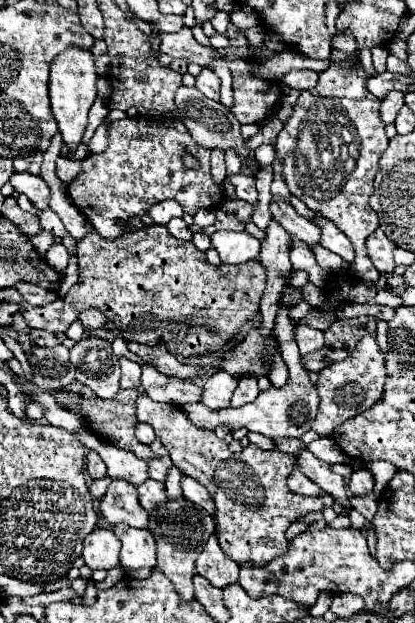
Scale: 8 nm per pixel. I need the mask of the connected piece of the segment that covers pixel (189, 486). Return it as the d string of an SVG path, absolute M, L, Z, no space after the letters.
M182 477L182 491L184 491L186 499L190 499L192 503L198 503L200 507L204 507L210 515L216 513L216 505L214 505L212 497L208 495L208 489L202 483L198 483L196 479Z

